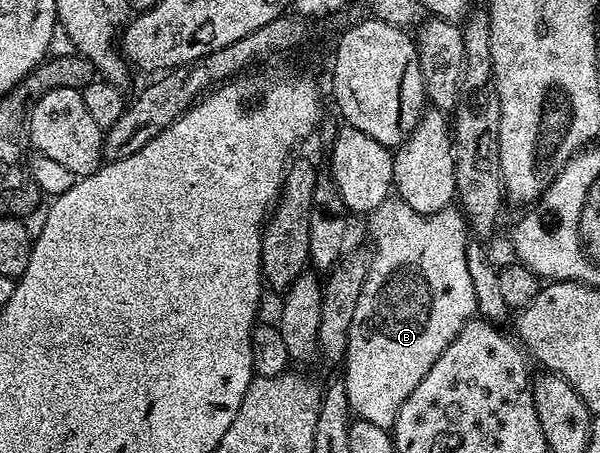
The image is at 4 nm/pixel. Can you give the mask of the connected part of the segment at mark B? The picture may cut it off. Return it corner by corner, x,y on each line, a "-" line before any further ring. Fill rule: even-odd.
390,198
382,202
377,209
368,213
367,220
369,220
369,236
373,239
373,252
371,248
369,273
363,282
363,294
359,294
359,306
355,306
355,318
351,318
349,345
343,361
343,367
345,367
343,383
347,390
349,407
360,419
371,422
380,428
392,429
397,411
401,409
403,402
407,402
407,398
411,398
411,390
415,390
415,386
419,386
419,382
423,382
423,378
427,378
427,370
431,370
431,366
435,366
439,354
443,354
443,350
447,350
447,346
451,344
455,334
459,334
459,330
463,330
465,323
474,319
477,312
475,286
471,284
471,273
467,270
467,246
471,243
471,234
467,229
464,215
456,207
450,206
444,208
442,212
424,216
411,210
411,206
407,206
407,202
403,202
399,198

